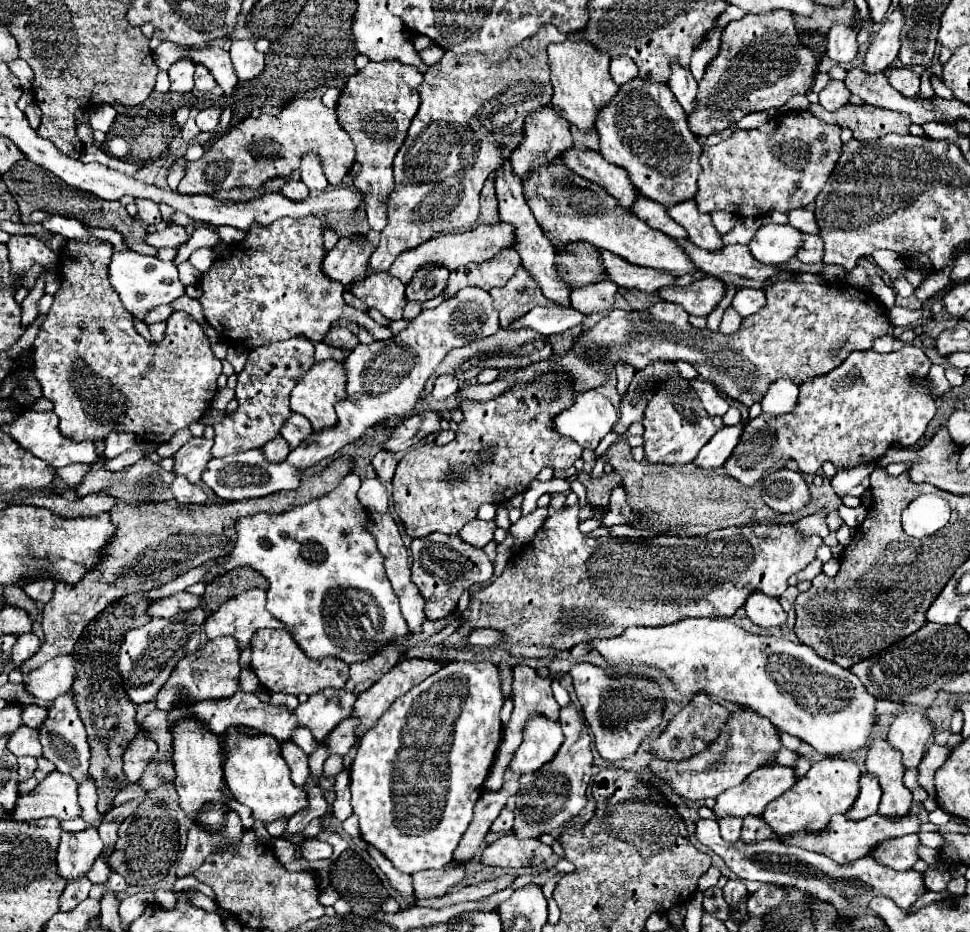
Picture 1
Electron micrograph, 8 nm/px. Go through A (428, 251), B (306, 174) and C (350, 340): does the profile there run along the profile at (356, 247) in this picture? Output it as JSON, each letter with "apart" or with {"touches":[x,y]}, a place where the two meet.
{"A":"apart","B":"apart","C":"apart"}

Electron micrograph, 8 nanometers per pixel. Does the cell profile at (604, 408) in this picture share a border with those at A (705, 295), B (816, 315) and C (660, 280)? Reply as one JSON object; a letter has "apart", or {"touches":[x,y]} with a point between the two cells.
{"A":"apart","B":{"touches":[584,391]},"C":"apart"}

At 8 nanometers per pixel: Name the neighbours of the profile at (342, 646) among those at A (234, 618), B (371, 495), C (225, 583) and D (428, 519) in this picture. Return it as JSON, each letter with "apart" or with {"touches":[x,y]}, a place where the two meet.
{"A":{"touches":[270,613]},"B":{"touches":[360,501]},"C":{"touches":[244,565]},"D":"apart"}

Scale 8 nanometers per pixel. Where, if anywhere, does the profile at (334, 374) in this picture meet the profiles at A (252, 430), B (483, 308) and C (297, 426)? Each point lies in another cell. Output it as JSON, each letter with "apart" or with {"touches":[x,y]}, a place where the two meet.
{"A":{"touches":[295,385]},"B":{"touches":[337,402]},"C":{"touches":[306,418]}}

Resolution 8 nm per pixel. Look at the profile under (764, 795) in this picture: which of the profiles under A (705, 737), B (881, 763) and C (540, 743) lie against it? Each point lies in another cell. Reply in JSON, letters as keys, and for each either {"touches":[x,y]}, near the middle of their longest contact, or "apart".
{"A":"apart","B":"apart","C":"apart"}

